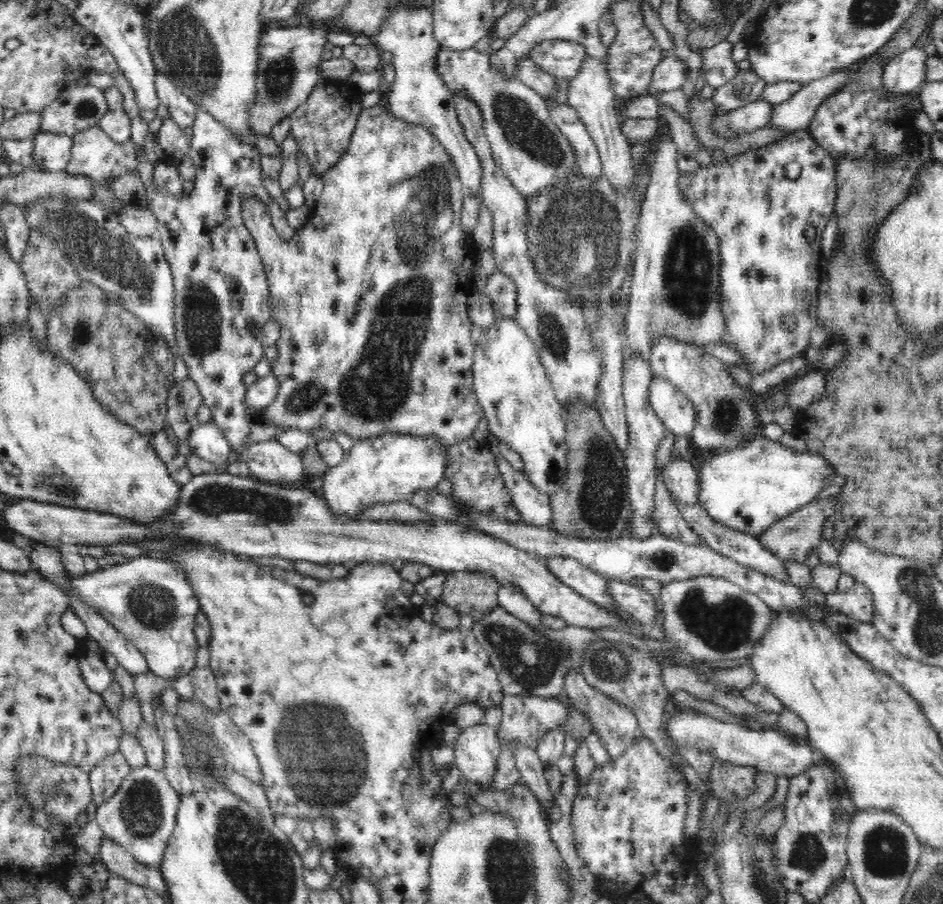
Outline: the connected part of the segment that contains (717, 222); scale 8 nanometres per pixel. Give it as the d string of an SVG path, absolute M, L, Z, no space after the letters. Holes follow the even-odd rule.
M800 130L796 134L791 134L784 139L775 140L767 146L751 149L740 155L736 155L730 159L725 159L719 165L702 166L692 172L680 174L679 184L681 194L692 204L694 213L704 220L708 227L714 229L716 237L718 237L718 247L721 257L720 267L720 297L722 297L722 313L726 317L726 335L724 340L726 344L739 349L742 353L742 364L752 372L752 375L760 374L764 370L770 370L775 364L784 360L789 360L796 356L799 352L804 352L810 346L810 332L819 326L817 318L817 302L818 289L820 286L820 266L818 266L818 258L820 258L820 241L822 240L822 231L834 212L836 196L838 196L838 185L836 185L835 175L836 161L824 149L820 147L817 140L814 139L809 130ZM789 162L797 162L800 164L800 174L798 178L788 178L786 175L786 165ZM793 313L797 323L796 327L790 331L782 329L780 318L783 314Z

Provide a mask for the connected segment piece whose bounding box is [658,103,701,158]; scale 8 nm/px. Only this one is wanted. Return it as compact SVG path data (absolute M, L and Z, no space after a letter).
M658 104L658 113L660 120L665 119L671 127L671 134L679 154L687 158L694 156L701 145L689 122L668 104Z

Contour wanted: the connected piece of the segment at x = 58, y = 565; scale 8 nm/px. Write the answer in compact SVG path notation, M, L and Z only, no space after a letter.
M34 542L33 551L30 552L32 566L40 571L48 580L54 581L58 587L62 587L64 591L69 591L69 582L67 582L67 570L64 568L60 560L61 553L58 547L40 545Z

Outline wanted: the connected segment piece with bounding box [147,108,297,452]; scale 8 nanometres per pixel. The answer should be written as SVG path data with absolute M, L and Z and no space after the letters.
M197 108L197 116L195 121L193 122L192 125L192 139L190 139L190 150L188 150L188 156L192 160L192 163L194 164L195 167L195 175L194 175L194 190L190 192L190 194L186 196L162 196L160 198L160 192L152 192L148 196L148 202L147 206L149 209L152 211L152 214L157 218L157 225L156 225L156 236L161 240L162 246L164 253L166 254L166 261L168 261L168 265L170 265L171 273L173 276L173 283L174 283L174 336L175 336L175 348L177 349L177 354L180 355L180 358L184 360L184 363L187 366L189 378L192 379L198 387L198 390L200 391L200 395L202 396L202 399L204 400L204 403L208 408L211 410L211 421L224 433L224 436L226 437L226 440L230 443L231 446L231 452L244 452L244 446L246 446L246 440L248 440L248 436L250 436L250 430L252 430L252 426L255 424L258 424L258 414L261 415L261 410L260 413L256 412L256 409L252 409L250 405L245 404L246 403L246 394L248 390L248 386L246 386L246 383L244 383L244 376L248 374L248 372L252 371L254 366L256 366L257 362L260 362L260 360L264 359L264 346L262 345L262 342L260 341L260 337L258 337L258 330L260 330L270 320L270 314L272 314L272 307L270 307L270 302L272 302L272 299L270 298L270 285L268 285L268 277L266 276L266 270L264 269L264 264L262 261L262 258L260 257L259 254L259 248L256 246L256 241L254 240L254 237L250 234L250 231L248 231L248 228L246 228L246 225L244 225L244 219L242 216L242 203L244 200L247 200L248 198L254 198L257 200L260 200L260 202L264 203L264 206L268 209L269 216L270 216L270 221L272 222L273 227L276 229L276 232L284 238L284 240L289 241L290 238L293 236L295 233L295 229L293 229L289 224L288 224L288 219L286 219L286 212L282 211L280 209L280 205L278 205L277 201L270 196L270 194L266 190L266 186L264 186L264 180L263 180L263 170L261 169L261 155L260 152L254 146L250 146L250 144L246 144L246 142L241 142L233 133L231 133L224 125L220 124L220 121L216 121L212 115L210 115L209 112L206 112L205 110L202 110L201 108Z

